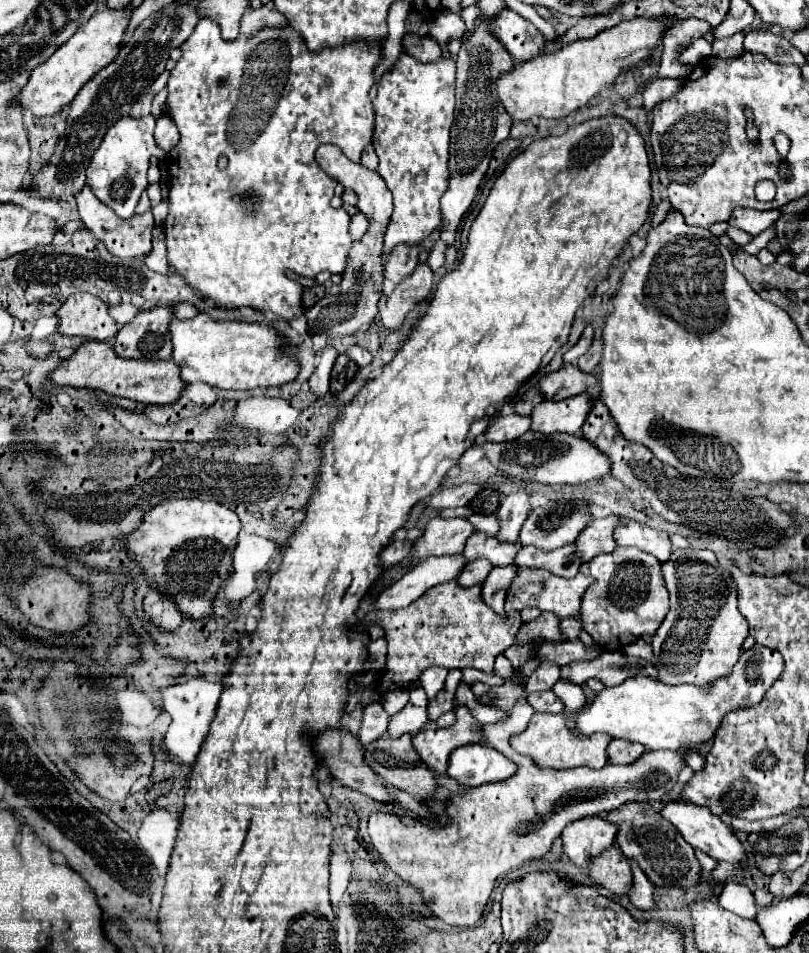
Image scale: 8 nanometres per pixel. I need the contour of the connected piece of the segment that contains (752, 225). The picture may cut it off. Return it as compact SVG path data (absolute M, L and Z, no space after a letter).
M735 208L733 216L729 218L729 224L735 228L741 228L753 236L757 236L759 232L767 230L769 226L773 226L781 216L781 210L751 210L751 208Z

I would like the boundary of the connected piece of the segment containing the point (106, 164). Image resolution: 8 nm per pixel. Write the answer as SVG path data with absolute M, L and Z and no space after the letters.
M121 118L111 130L107 130L101 146L95 150L89 166L87 166L87 184L95 192L95 196L109 206L119 218L131 218L135 214L135 206L139 202L141 192L147 188L147 168L149 158L159 156L165 159L167 154L155 146L153 142L155 118Z

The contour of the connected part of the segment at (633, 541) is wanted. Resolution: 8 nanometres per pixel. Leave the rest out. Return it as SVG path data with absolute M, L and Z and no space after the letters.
M619 518L613 538L617 546L635 546L643 552L653 554L661 562L665 562L667 556L671 554L671 542L667 538L667 532L649 528L647 524L631 518Z

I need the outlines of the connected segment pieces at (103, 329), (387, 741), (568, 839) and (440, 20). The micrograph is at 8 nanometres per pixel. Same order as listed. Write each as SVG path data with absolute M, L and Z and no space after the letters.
M71 294L57 310L57 332L63 336L83 336L101 342L113 342L117 334L115 320L107 314L103 300L93 294Z
M383 736L371 744L365 746L363 750L363 758L367 762L367 766L385 782L391 784L399 790L405 790L409 794L413 794L415 798L431 798L433 790L435 790L435 774L431 774L431 770L427 770L427 766L423 766L423 762L419 762L419 756L415 754L413 746L411 746L411 736L401 736L401 738L389 738Z
M581 818L563 830L563 852L571 864L587 870L591 860L613 844L615 834L617 828L603 818Z
M443 10L431 24L429 24L429 36L435 38L441 46L461 38L465 32L465 22L461 16L453 14L451 10Z

